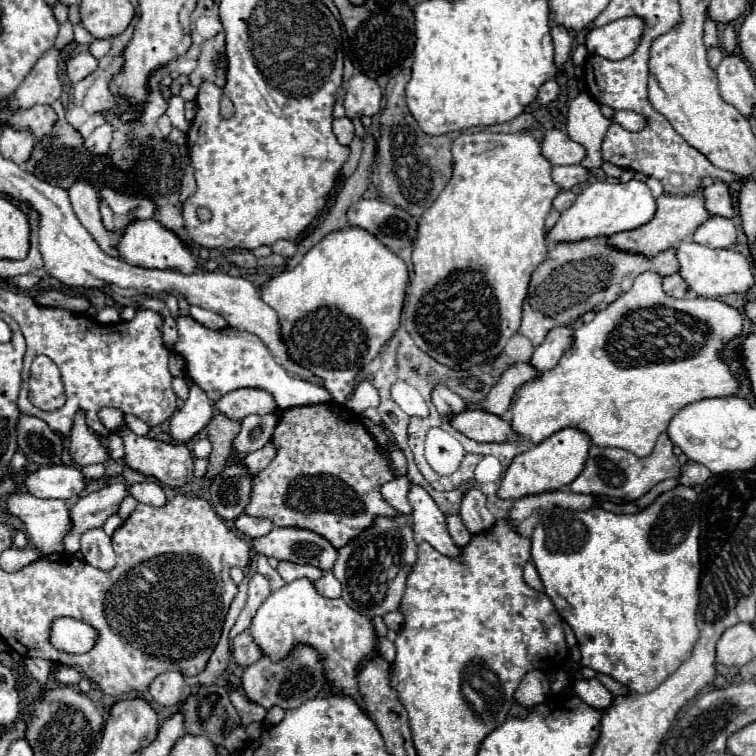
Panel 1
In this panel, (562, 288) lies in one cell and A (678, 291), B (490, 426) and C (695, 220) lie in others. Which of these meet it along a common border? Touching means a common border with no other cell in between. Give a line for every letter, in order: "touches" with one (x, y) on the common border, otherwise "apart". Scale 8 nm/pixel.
A: touches (670, 274)
B: apart
C: touches (637, 253)

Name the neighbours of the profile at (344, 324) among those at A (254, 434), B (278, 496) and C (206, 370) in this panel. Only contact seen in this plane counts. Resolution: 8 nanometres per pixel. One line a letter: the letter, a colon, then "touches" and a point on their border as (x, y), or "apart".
A: apart
B: touches (337, 403)
C: touches (326, 391)

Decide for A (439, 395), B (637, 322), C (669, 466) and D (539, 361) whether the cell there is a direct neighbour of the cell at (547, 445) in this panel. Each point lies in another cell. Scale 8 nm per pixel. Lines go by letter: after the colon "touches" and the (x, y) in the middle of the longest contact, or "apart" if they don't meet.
A: apart
B: touches (567, 427)
C: touches (582, 468)
D: apart

